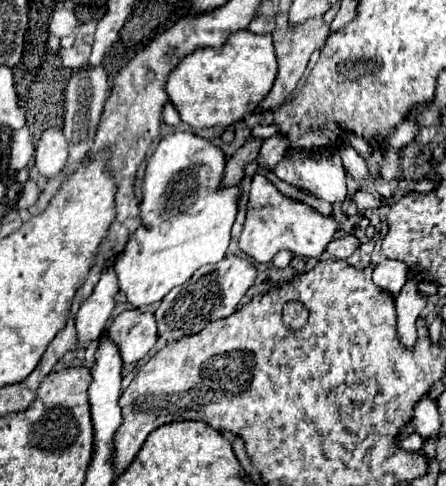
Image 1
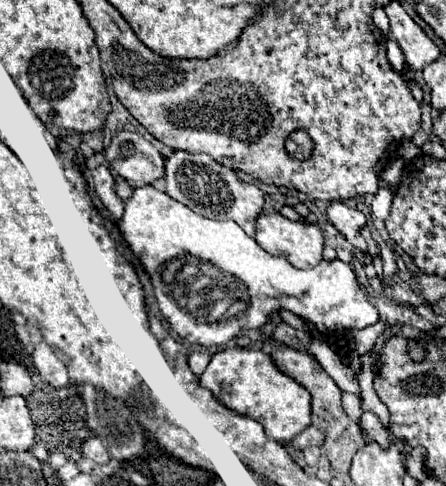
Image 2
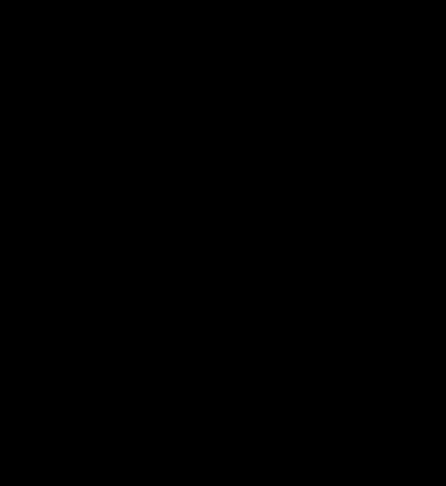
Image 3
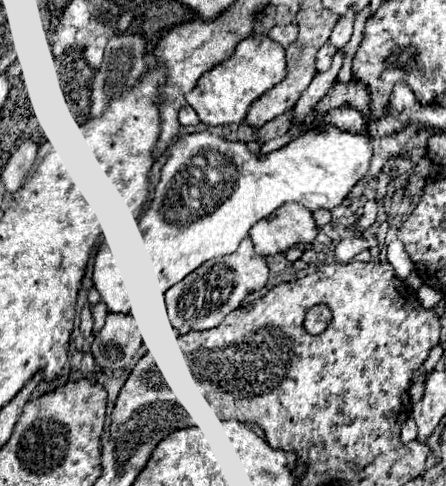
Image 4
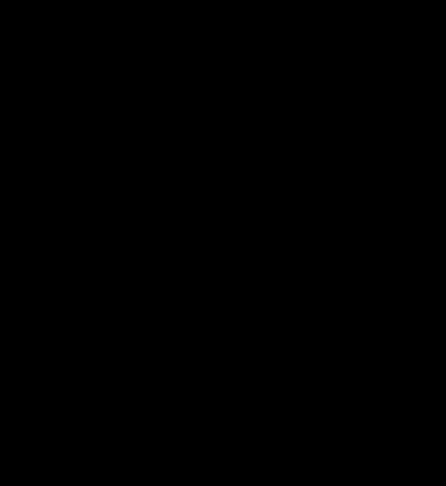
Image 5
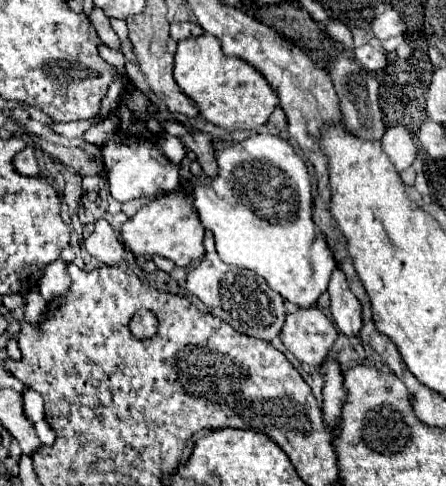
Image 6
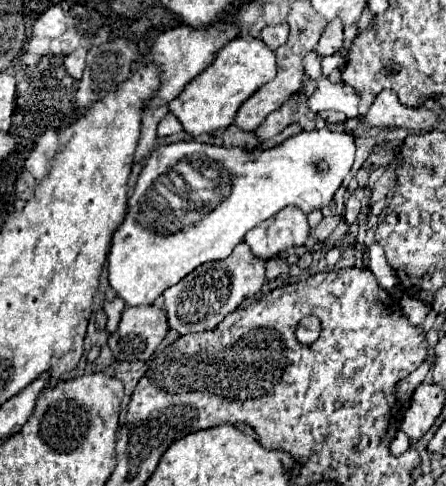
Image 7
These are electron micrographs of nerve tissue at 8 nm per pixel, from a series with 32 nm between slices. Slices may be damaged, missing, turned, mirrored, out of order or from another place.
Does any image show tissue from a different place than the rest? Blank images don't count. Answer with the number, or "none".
none

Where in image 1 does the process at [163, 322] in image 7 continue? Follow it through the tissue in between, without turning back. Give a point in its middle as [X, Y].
[135, 333]

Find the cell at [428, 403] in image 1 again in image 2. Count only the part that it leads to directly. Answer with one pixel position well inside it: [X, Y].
[395, 56]

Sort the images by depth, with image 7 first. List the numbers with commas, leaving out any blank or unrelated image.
7, 4, 2, 6, 1

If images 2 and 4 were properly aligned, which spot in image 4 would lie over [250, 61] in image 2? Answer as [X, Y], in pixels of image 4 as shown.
[273, 413]

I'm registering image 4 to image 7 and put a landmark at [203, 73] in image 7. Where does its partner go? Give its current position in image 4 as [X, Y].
[215, 70]

